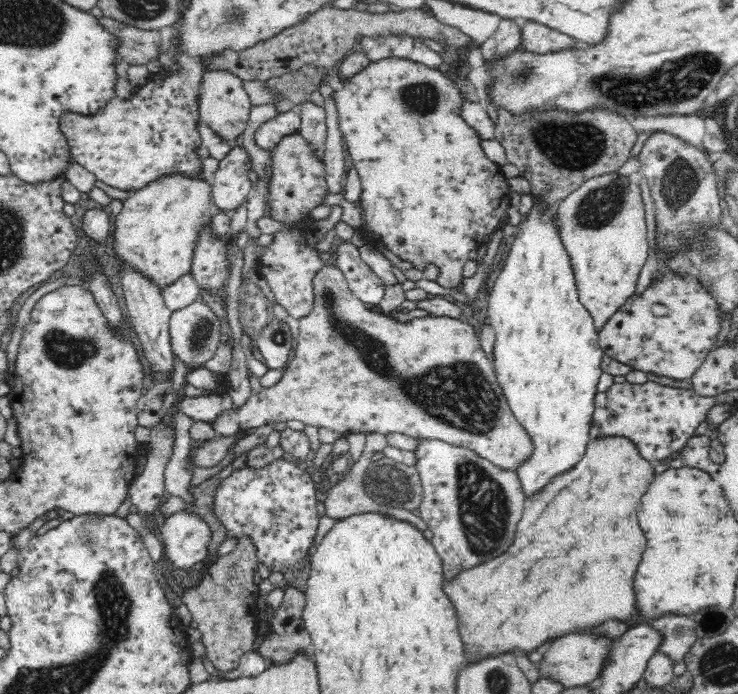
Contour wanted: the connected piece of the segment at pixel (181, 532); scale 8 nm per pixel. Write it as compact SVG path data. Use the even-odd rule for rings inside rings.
M178 512L159 523L162 556L174 570L188 572L207 556L210 529L197 516Z

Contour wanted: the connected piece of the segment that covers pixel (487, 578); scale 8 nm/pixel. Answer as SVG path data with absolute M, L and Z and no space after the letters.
M604 438L596 440L596 442L589 442L581 459L572 465L572 468L549 478L539 489L527 494L522 518L513 534L514 540L501 555L493 556L488 560L472 565L470 568L462 569L462 572L458 572L456 576L452 576L450 580L444 582L443 591L454 606L456 622L458 622L460 636L462 636L462 648L464 648L464 656L466 656L462 670L470 664L478 664L478 662L488 660L488 658L498 658L502 654L522 654L523 657L528 658L536 652L544 652L550 645L564 639L564 636L589 633L589 631L596 630L608 622L626 624L630 628L649 623L650 619L643 614L643 609L639 606L634 576L638 572L638 566L642 562L642 554L646 550L646 540L644 540L642 532L638 530L638 522L636 522L636 506L640 504L640 498L644 496L644 492L648 490L656 476L653 465L640 458L633 444L624 438Z

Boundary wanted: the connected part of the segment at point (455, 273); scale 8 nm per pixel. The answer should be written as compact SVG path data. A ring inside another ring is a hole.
M389 56L380 60L372 61L366 68L351 74L348 78L341 80L342 88L332 90L328 98L332 100L336 108L336 122L338 122L338 131L342 135L343 146L348 152L348 158L352 160L352 170L356 171L358 178L361 180L363 191L362 202L366 209L366 221L368 228L362 230L369 235L372 240L384 244L388 250L392 251L399 258L409 263L413 267L422 270L426 264L436 264L441 268L442 275L438 278L438 284L445 288L454 289L462 280L463 267L471 260L470 252L477 250L491 235L498 230L500 218L507 214L506 209L511 202L510 180L504 176L501 167L491 162L483 150L483 139L480 134L468 124L464 119L464 106L466 98L462 90L456 87L446 74L442 74L442 69L435 69L420 61L406 59L404 57Z

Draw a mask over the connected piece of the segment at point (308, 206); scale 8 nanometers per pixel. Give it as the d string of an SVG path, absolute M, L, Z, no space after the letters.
M298 132L282 137L269 156L265 214L279 224L279 229L276 228L272 233L270 244L254 262L254 266L286 314L294 320L300 320L312 312L315 302L314 280L327 268L323 254L314 244L310 244L315 221L312 212L318 206L326 205L331 196L326 180L327 166Z

